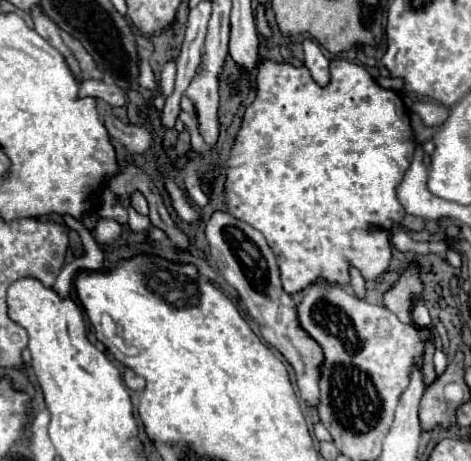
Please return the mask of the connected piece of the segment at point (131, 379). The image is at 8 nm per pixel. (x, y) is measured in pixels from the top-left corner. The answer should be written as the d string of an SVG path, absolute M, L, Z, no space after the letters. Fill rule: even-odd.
M126 369L126 371L124 371L124 383L126 383L126 387L132 389L132 391L142 391L142 389L144 389L144 379L138 377L132 369Z

